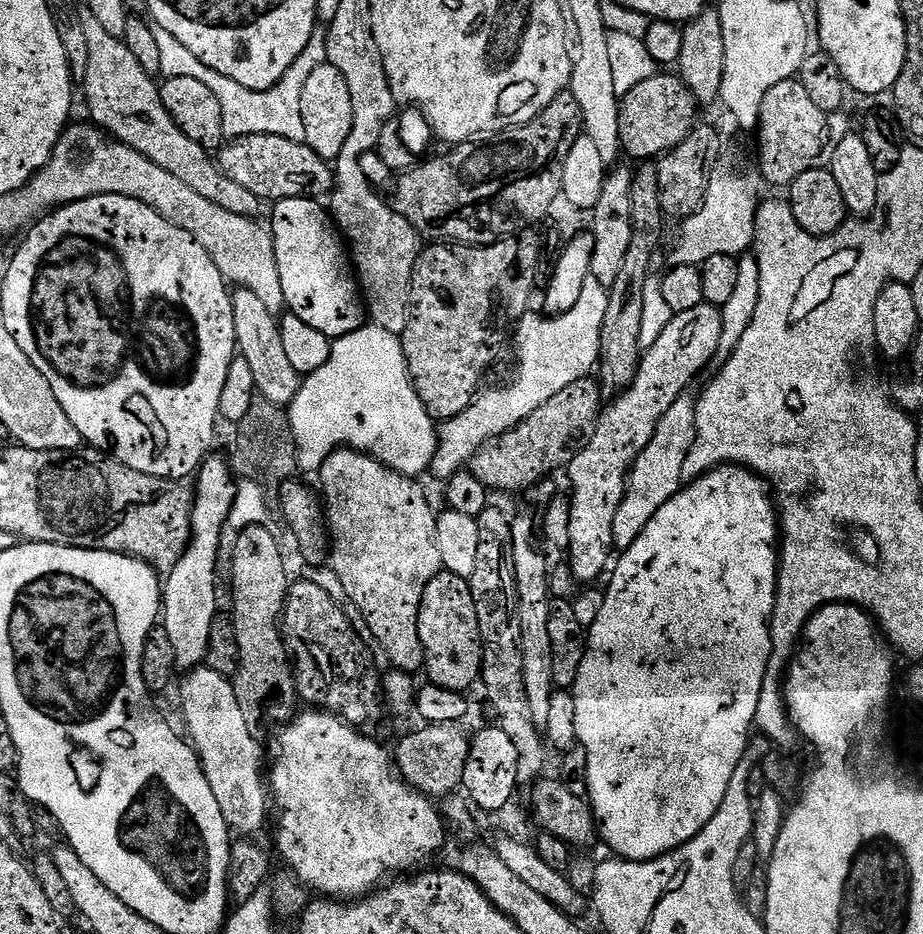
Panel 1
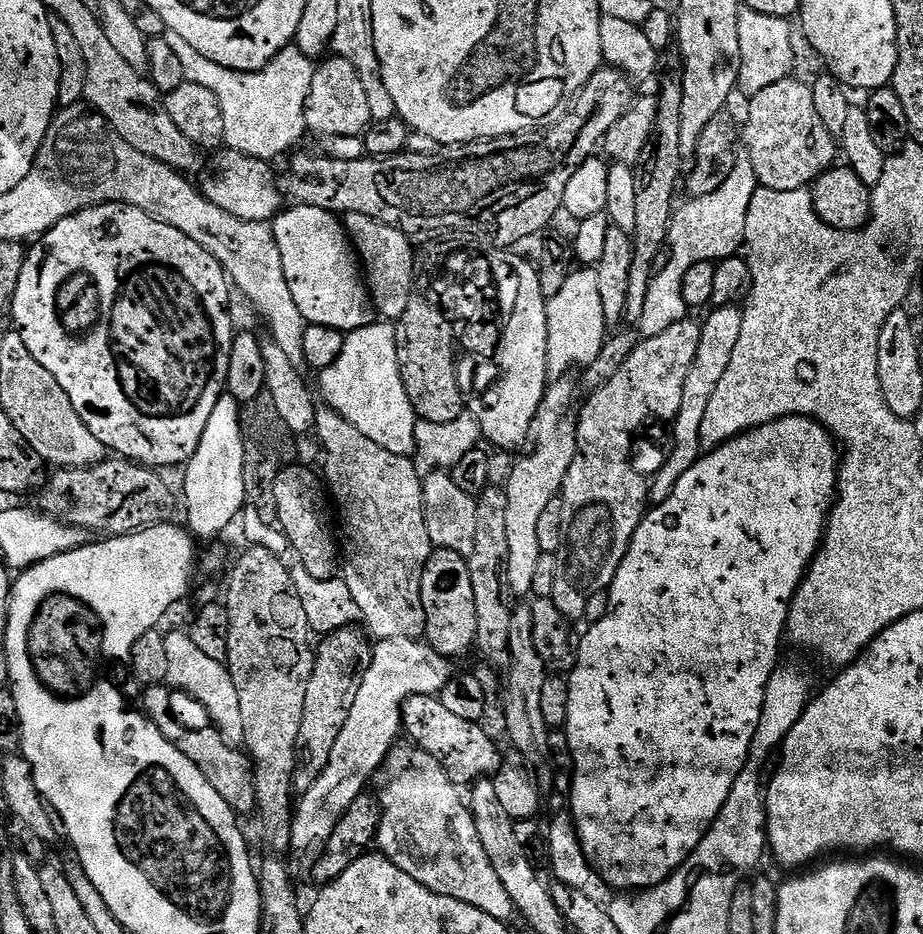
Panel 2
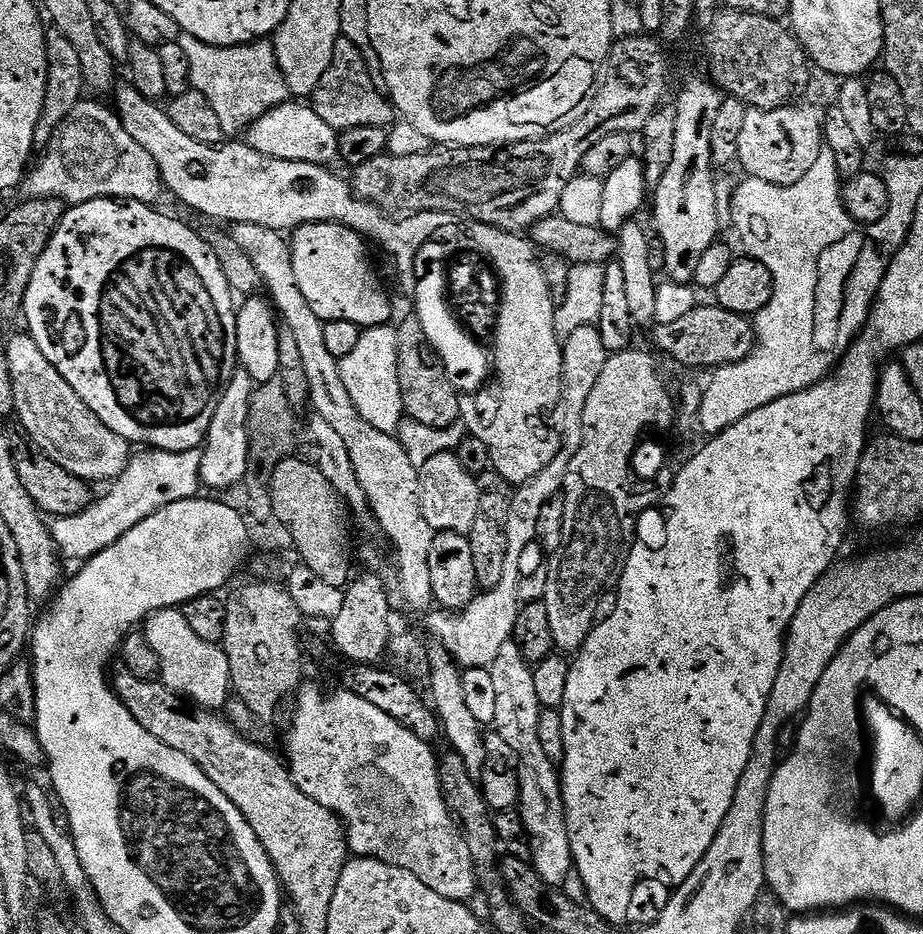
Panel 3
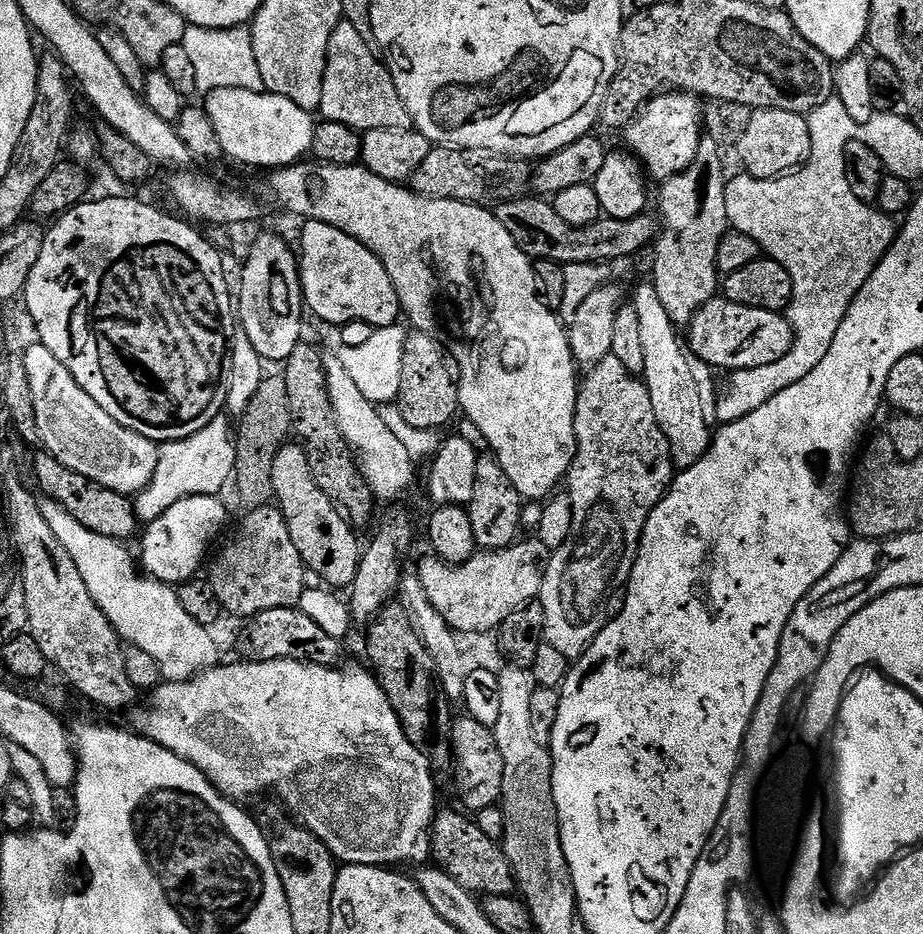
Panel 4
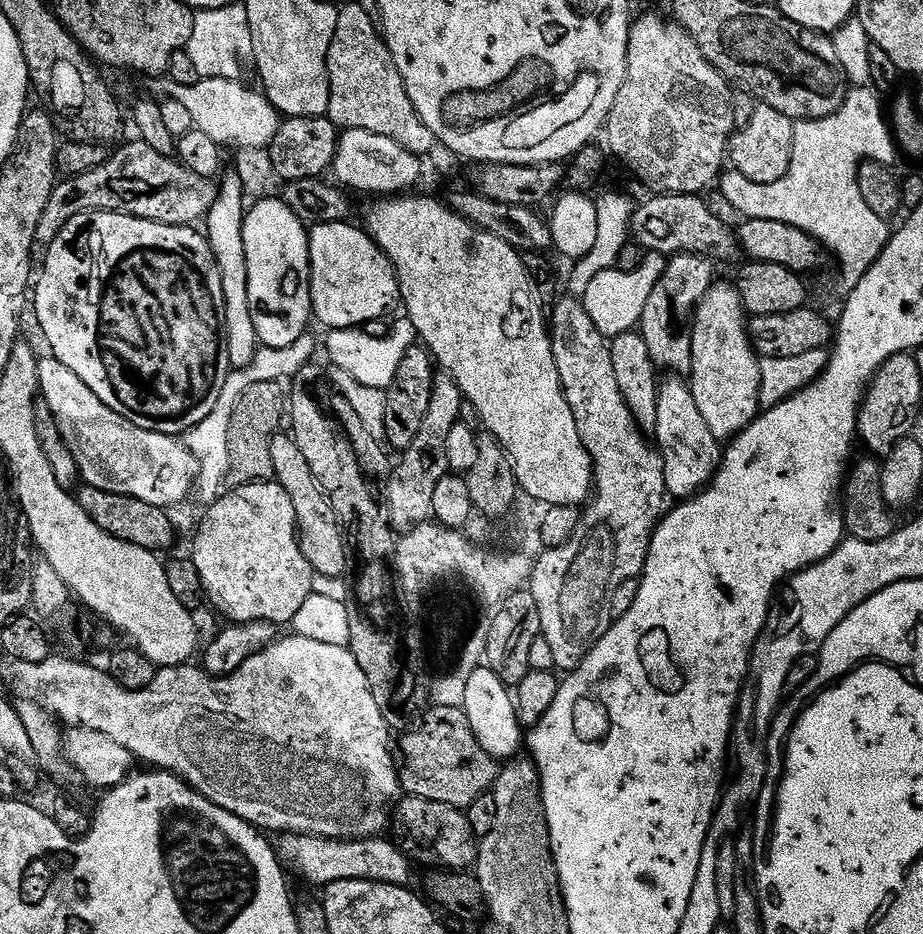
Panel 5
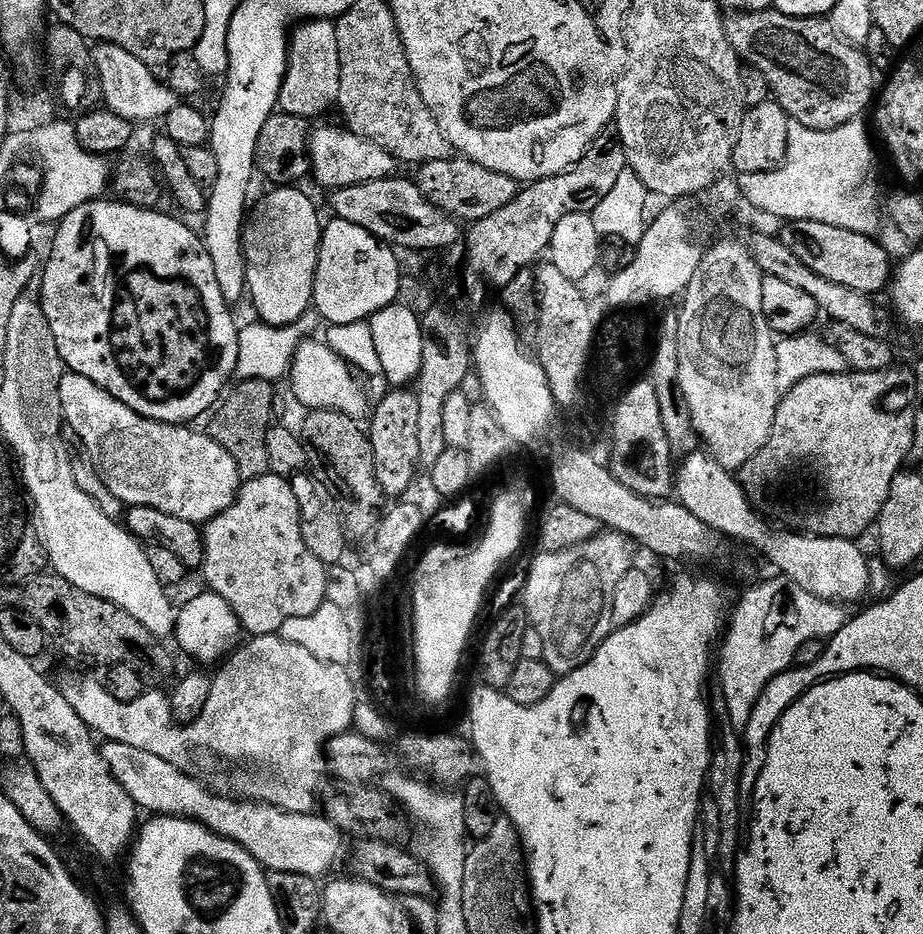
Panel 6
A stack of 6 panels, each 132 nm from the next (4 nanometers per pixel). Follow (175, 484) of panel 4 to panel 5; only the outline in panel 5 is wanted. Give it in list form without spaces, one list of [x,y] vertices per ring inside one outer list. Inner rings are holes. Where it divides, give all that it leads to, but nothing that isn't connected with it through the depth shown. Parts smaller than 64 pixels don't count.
[[[306,334],[302,338],[298,338],[298,342],[294,342],[285,348],[257,347],[256,357],[254,362],[250,362],[250,366],[229,371],[226,386],[222,386],[218,390],[214,410],[210,410],[210,414],[205,420],[198,422],[198,426],[194,426],[186,433],[188,449],[191,450],[196,459],[198,471],[194,492],[197,497],[200,495],[201,505],[207,506],[219,500],[222,489],[225,487],[228,471],[230,470],[230,454],[228,453],[228,447],[230,446],[230,418],[234,418],[234,410],[238,406],[242,394],[246,390],[250,390],[252,384],[258,382],[291,381],[293,376],[297,376],[299,372],[313,363],[312,355],[315,352],[316,340],[312,337],[312,334]]]

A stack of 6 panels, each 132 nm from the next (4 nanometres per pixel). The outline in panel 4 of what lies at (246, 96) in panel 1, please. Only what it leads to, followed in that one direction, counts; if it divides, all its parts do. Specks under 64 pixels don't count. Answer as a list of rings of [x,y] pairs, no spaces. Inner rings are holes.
[[[185,27],[184,48],[190,54],[194,75],[198,78],[198,89],[207,94],[219,88],[265,91],[262,74],[258,70],[258,58],[254,58],[252,29],[242,28],[193,28]]]

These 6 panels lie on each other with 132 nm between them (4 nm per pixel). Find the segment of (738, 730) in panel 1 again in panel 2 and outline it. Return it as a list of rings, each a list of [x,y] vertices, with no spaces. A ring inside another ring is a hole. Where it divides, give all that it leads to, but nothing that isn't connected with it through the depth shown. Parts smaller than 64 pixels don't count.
[[[787,416],[781,420],[772,420],[769,424],[751,428],[744,435],[735,436],[733,440],[727,440],[725,444],[720,444],[707,454],[701,455],[696,464],[690,466],[690,470],[686,470],[686,474],[682,474],[682,478],[678,478],[670,498],[666,498],[666,502],[655,505],[645,515],[644,519],[640,521],[638,530],[628,547],[626,558],[622,558],[622,562],[618,566],[618,574],[612,580],[612,587],[607,589],[608,613],[597,624],[591,625],[587,629],[589,632],[581,640],[579,637],[576,650],[576,664],[567,677],[568,689],[570,690],[570,710],[568,711],[566,731],[568,741],[570,742],[570,750],[572,751],[572,766],[574,769],[572,773],[572,791],[570,793],[570,799],[572,799],[570,811],[575,820],[577,834],[580,836],[582,850],[585,851],[586,858],[592,865],[595,875],[599,879],[601,876],[610,887],[620,888],[616,890],[647,890],[653,888],[656,884],[660,884],[667,876],[679,870],[686,862],[686,858],[690,858],[690,854],[696,849],[698,842],[702,842],[702,838],[718,818],[722,806],[726,806],[726,798],[730,798],[730,790],[734,790],[734,782],[738,778],[738,774],[742,774],[742,770],[746,766],[748,755],[750,754],[750,742],[754,742],[754,730],[758,730],[758,722],[762,718],[762,702],[766,698],[766,686],[770,682],[772,673],[778,667],[776,659],[780,656],[780,639],[783,641],[786,636],[788,611],[792,605],[792,599],[796,597],[800,583],[804,581],[804,574],[808,571],[809,564],[811,564],[812,559],[816,556],[816,551],[820,548],[820,541],[824,539],[824,533],[828,526],[828,513],[831,512],[832,505],[836,499],[836,481],[840,470],[840,458],[841,453],[838,451],[838,445],[832,433],[827,432],[811,416]]]

